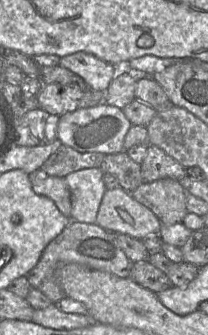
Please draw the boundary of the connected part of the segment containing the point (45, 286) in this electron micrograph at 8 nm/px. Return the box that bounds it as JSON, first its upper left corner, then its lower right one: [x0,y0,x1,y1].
[27,221,133,303]

